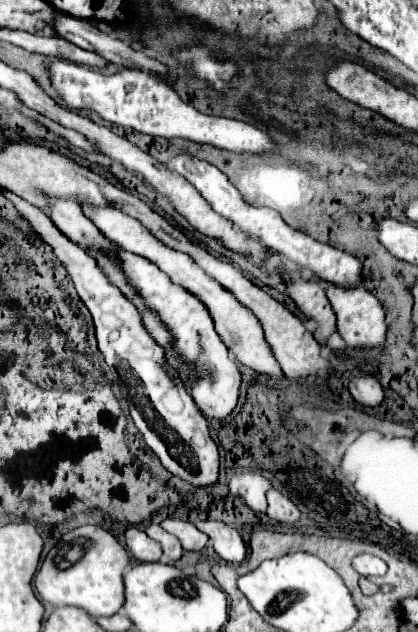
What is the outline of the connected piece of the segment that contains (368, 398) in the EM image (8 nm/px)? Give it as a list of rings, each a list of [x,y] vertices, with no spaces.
[[[371,374],[351,380],[349,392],[363,406],[379,406],[383,402],[383,388],[381,388],[379,380]]]

